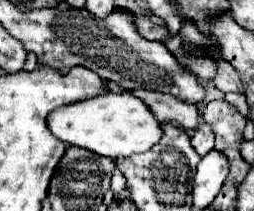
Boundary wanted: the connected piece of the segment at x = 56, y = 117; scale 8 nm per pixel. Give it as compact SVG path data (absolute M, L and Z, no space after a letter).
M131 92L123 94L101 94L87 100L79 100L75 104L61 106L47 116L47 126L55 138L63 144L79 146L99 156L117 160L119 156L131 156L139 152L147 152L161 140L161 126L149 114L149 108L141 104Z

